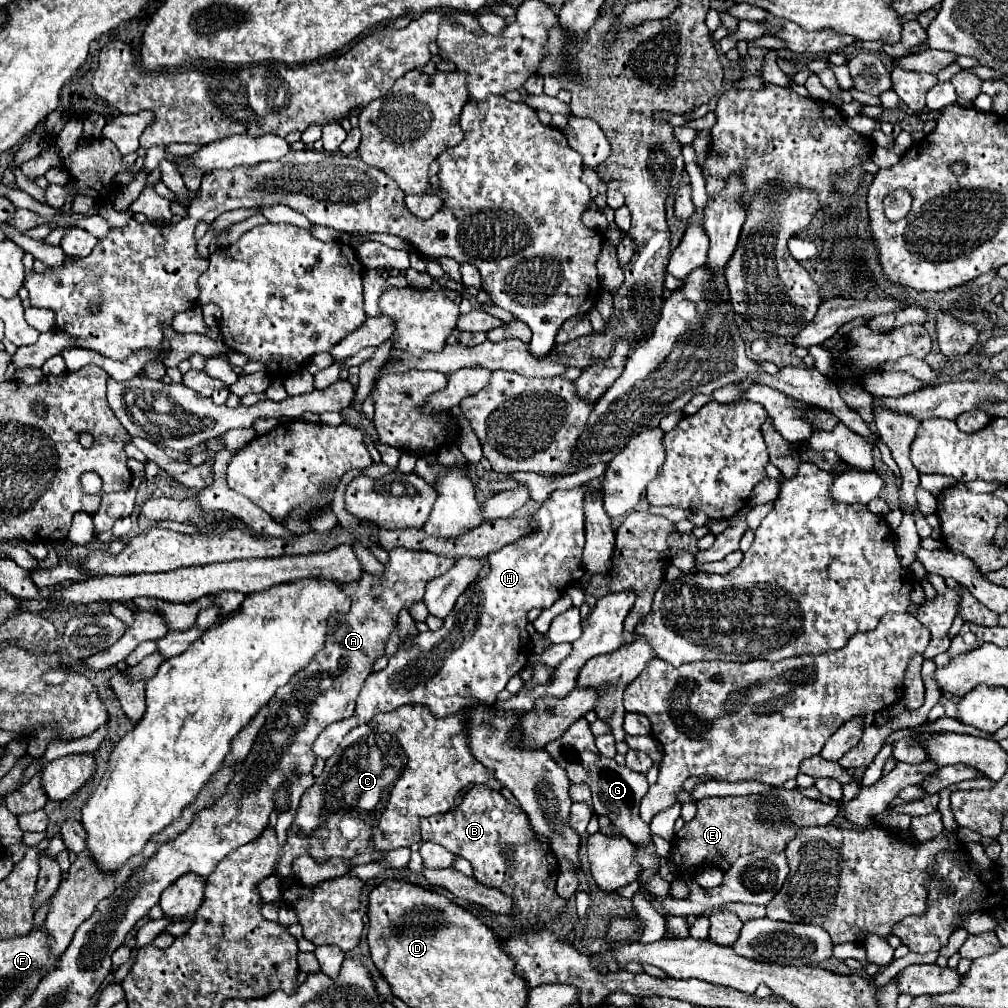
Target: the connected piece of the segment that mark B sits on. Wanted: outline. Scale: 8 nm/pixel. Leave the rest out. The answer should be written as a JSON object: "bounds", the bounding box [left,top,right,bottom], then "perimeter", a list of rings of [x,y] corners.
{"bounds":[421,786,565,926],"perimeter":[[[473,786],[457,810],[421,818],[421,842],[441,844],[449,852],[471,862],[475,878],[515,898],[515,916],[525,924],[543,926],[565,910],[565,900],[555,892],[559,864],[549,846],[541,846],[525,818],[525,812],[513,806],[501,792]]]}

